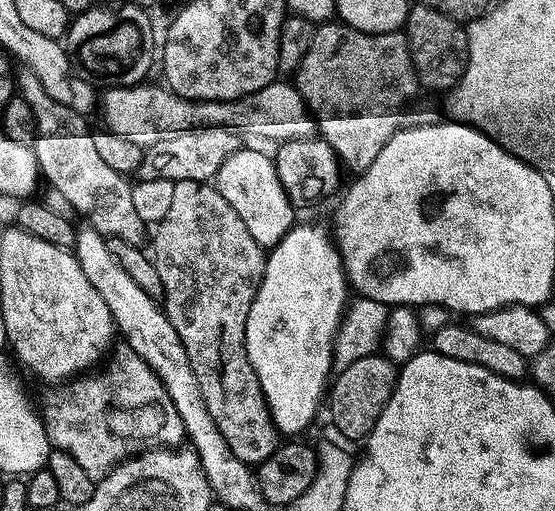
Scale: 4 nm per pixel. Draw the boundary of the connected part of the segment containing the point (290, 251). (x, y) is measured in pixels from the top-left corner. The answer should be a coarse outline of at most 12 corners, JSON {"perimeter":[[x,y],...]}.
{"perimeter":[[301,222],[268,251],[245,351],[282,435],[316,420],[351,283]]}

